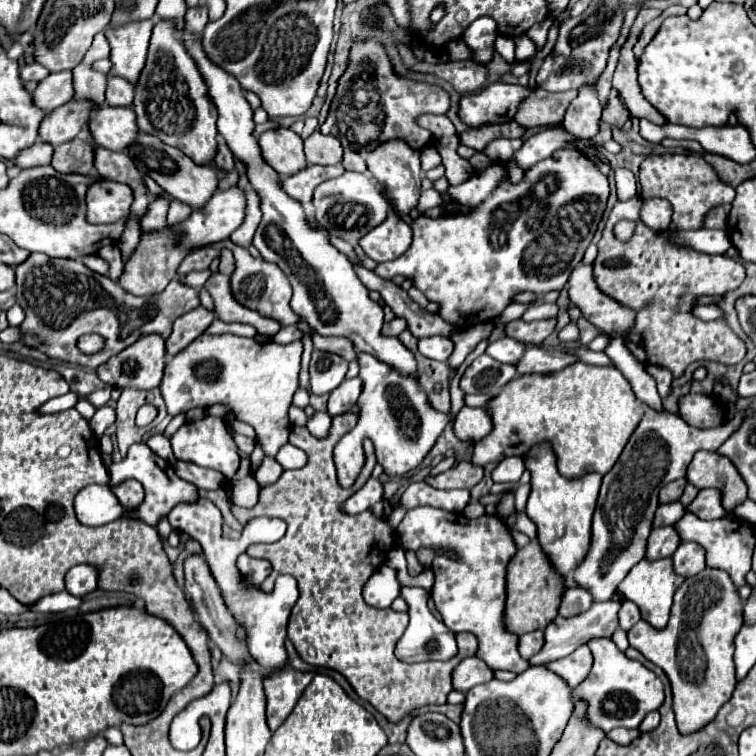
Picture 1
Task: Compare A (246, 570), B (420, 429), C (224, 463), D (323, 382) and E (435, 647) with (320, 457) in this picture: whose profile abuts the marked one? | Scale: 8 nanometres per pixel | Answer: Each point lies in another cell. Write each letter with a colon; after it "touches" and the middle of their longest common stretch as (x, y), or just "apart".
A: touches (262, 558)
B: touches (333, 454)
C: touches (250, 507)
D: apart
E: touches (423, 660)

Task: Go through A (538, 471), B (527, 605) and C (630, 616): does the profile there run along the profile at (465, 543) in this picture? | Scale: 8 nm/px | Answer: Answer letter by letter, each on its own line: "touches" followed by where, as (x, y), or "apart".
A: apart
B: touches (505, 597)
C: apart

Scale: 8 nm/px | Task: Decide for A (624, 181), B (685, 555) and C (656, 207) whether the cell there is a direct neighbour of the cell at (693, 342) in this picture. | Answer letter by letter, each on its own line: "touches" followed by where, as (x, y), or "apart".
A: touches (628, 199)
B: apart
C: touches (645, 224)

